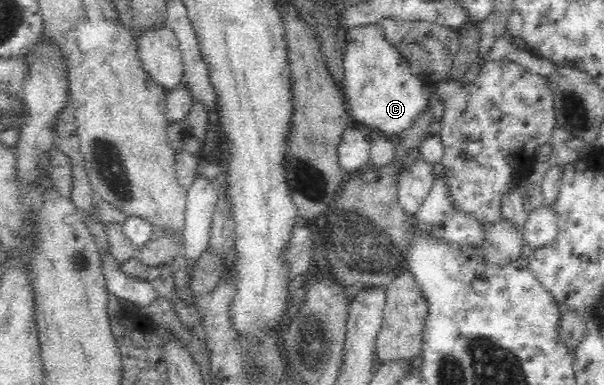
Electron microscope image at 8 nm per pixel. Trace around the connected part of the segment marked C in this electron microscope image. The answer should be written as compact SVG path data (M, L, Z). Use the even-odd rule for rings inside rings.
M376 24L354 26L349 43L344 46L343 68L342 89L347 98L348 112L356 120L362 122L366 128L384 134L388 138L398 135L401 131L406 131L422 115L430 100L432 101L430 85L411 72L404 56L400 54L397 48L382 38Z

